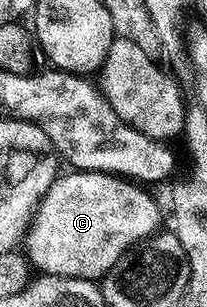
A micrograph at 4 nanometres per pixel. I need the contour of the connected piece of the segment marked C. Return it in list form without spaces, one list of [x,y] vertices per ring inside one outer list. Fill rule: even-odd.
[[[97,170],[62,173],[43,196],[33,213],[23,239],[23,250],[30,263],[41,274],[58,274],[60,277],[100,280],[132,246],[158,231],[161,210],[148,194],[148,189],[115,174],[101,174]]]

